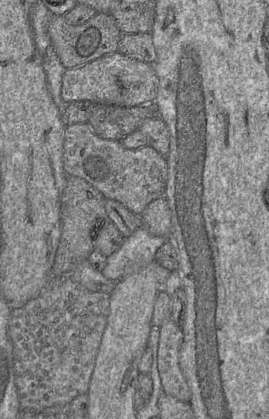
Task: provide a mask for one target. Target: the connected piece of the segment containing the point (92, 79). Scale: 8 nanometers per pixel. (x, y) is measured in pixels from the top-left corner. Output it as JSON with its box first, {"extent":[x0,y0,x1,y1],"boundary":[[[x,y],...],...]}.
{"extent":[61,52,158,107],"boundary":[[[115,52],[90,63],[64,72],[61,98],[65,104],[89,101],[94,104],[134,107],[155,103],[158,77],[153,65],[136,57]]]}

